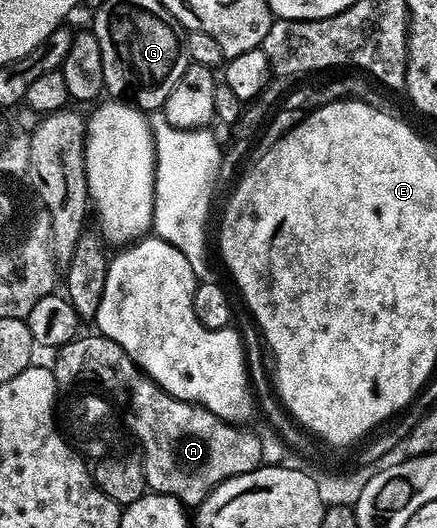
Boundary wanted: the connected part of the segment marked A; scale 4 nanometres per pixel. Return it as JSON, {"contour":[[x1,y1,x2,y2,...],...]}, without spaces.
{"contour":[[100,333,92,334,78,334,70,343,56,348,57,356,51,360,53,376,57,383,101,379,121,403,129,403,129,427,137,427,133,435,145,439,139,451,149,451,145,485,150,492,175,497,186,508,196,509,223,481,262,466,256,430,248,431,248,426,223,421,197,403,171,397,123,353,118,343]]}

